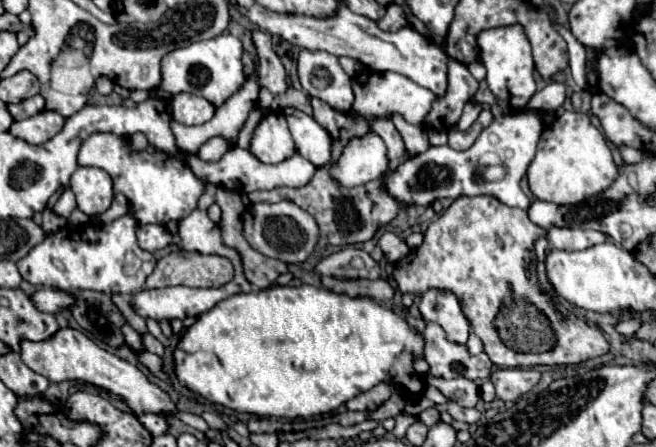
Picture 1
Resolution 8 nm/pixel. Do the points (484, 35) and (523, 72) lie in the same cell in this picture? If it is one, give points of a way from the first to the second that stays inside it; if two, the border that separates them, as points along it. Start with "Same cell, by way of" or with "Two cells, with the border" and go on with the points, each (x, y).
Same cell, by way of (510, 62), (514, 76), (521, 76)

